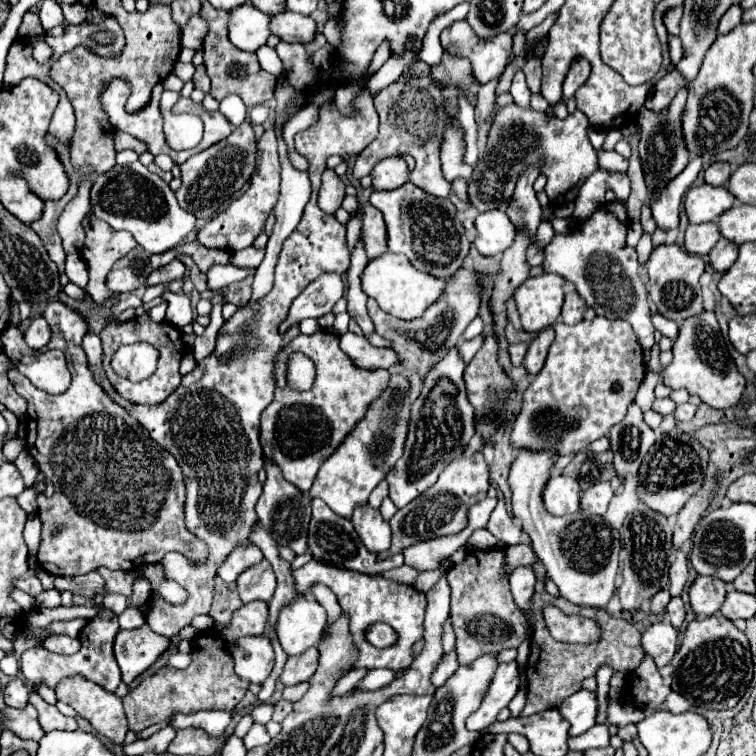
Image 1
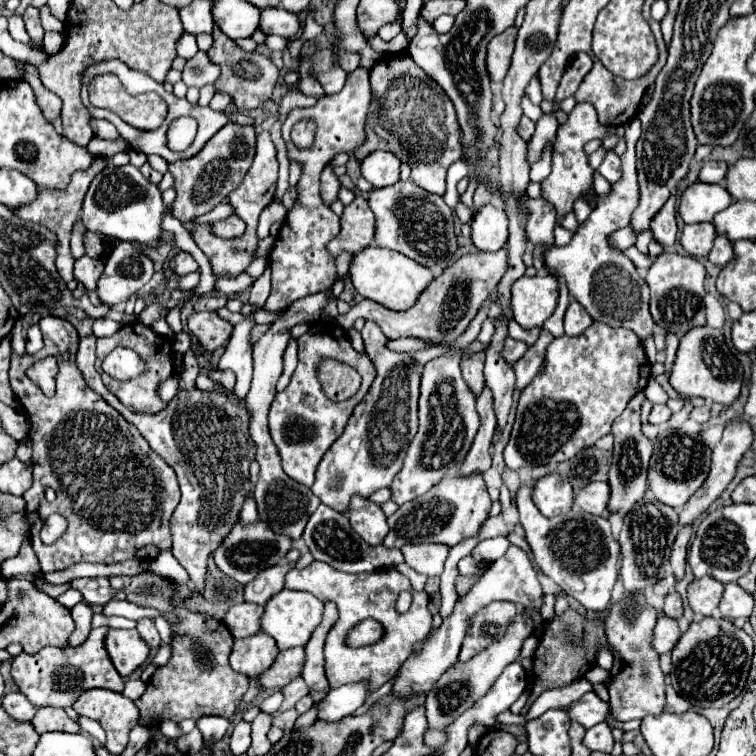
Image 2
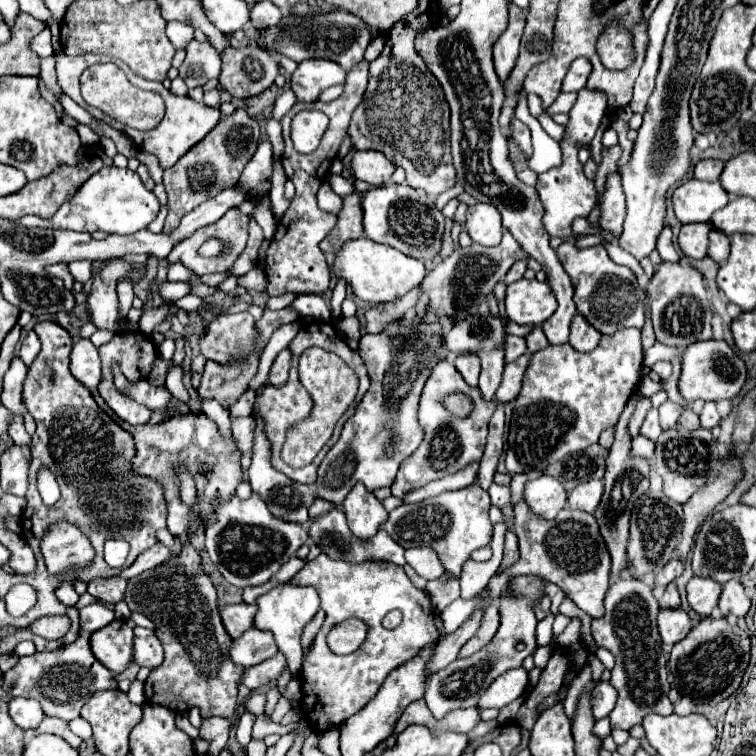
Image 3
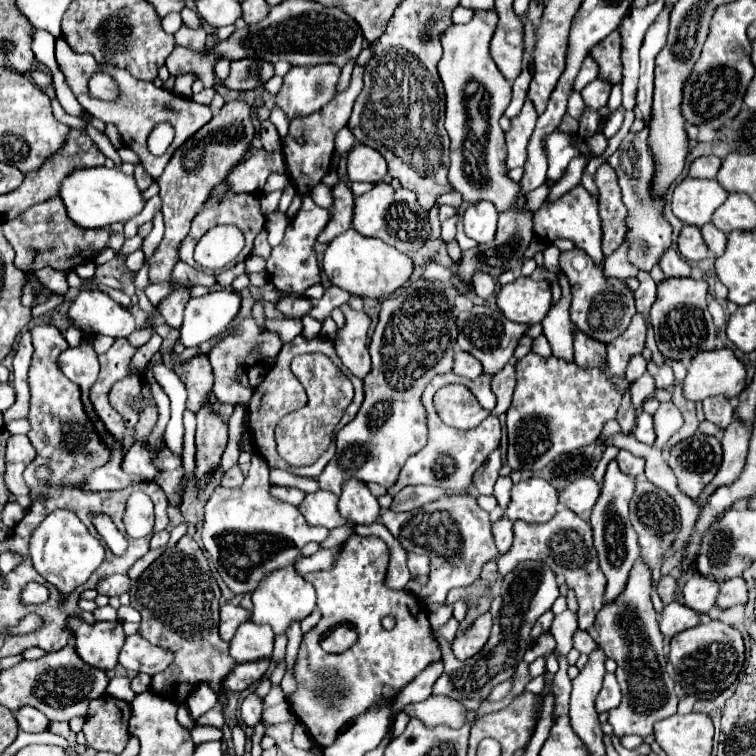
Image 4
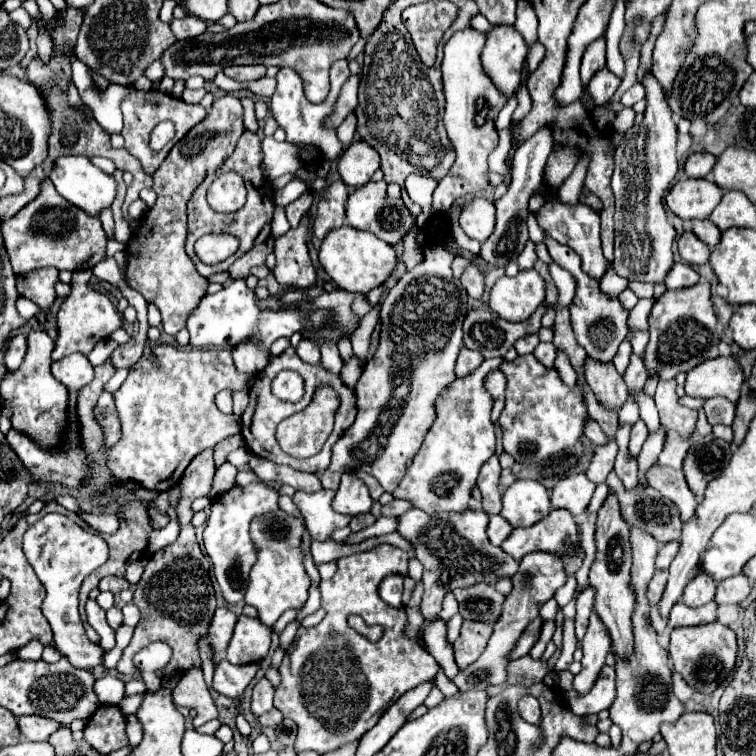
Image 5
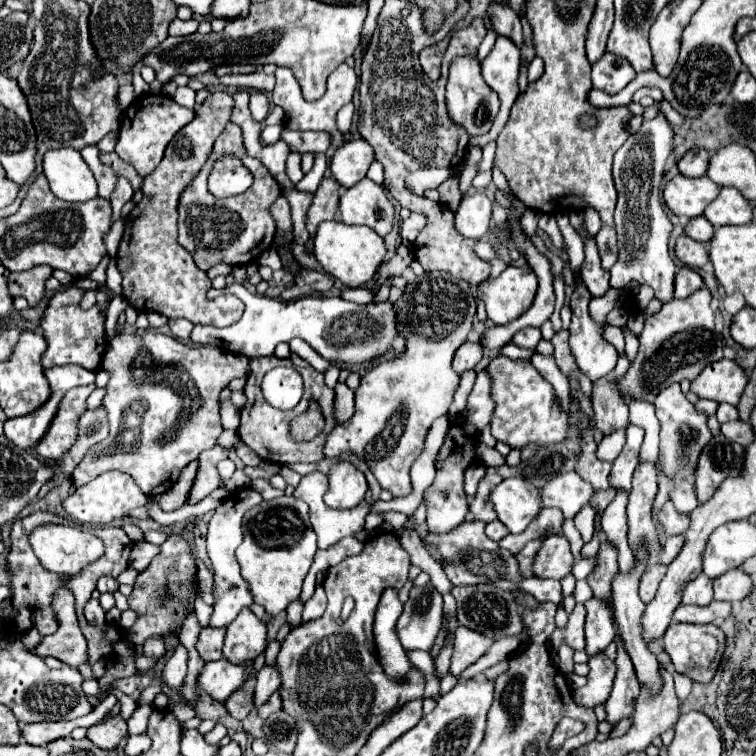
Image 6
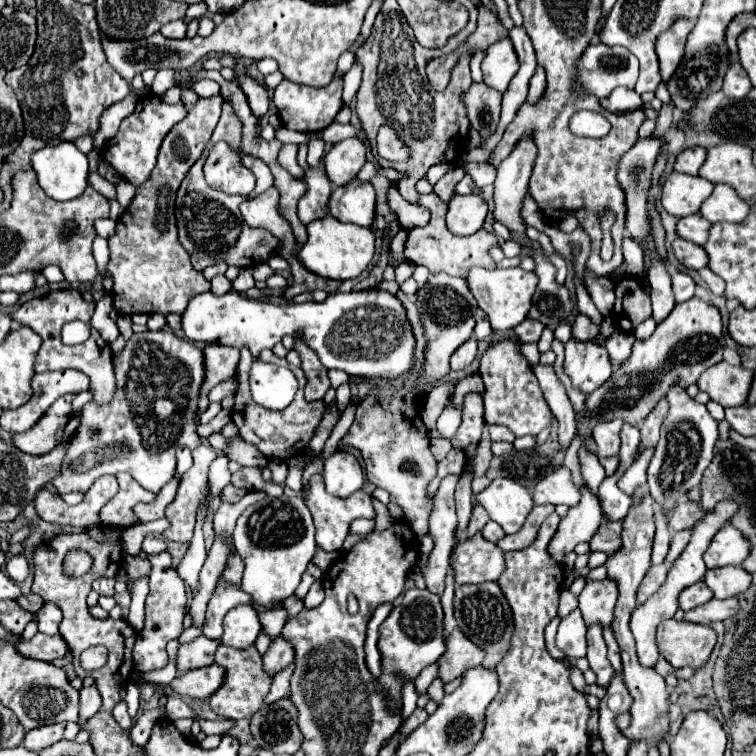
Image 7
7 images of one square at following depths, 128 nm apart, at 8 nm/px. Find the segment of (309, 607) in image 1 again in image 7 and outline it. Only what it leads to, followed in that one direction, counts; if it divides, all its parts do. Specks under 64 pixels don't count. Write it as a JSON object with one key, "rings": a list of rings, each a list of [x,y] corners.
{"rings":[[[266,496],[264,500],[248,506],[242,512],[232,538],[234,548],[246,566],[242,588],[252,596],[256,604],[278,604],[290,594],[294,594],[300,584],[300,576],[304,574],[308,562],[314,556],[314,532],[316,528],[310,510],[300,496]]]}

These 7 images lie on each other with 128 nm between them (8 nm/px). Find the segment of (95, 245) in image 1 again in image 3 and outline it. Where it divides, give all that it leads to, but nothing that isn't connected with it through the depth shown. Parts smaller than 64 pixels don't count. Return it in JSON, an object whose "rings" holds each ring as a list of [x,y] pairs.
{"rings":[[[78,260],[78,262],[70,262],[70,272],[76,280],[80,282],[88,282],[92,278],[92,262],[90,260]]]}

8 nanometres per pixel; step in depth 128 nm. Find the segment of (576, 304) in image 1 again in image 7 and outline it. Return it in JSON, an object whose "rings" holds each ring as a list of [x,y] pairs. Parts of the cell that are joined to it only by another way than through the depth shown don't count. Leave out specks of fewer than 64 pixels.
{"rings":[[[612,420],[612,422],[598,422],[594,428],[594,440],[596,440],[596,454],[598,458],[610,458],[618,456],[620,452],[620,428],[622,420]]]}

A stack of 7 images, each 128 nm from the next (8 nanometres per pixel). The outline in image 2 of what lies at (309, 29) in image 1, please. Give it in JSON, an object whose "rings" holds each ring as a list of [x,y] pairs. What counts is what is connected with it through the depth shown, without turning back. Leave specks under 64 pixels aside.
{"rings":[[[276,6],[276,8],[264,8],[260,10],[260,30],[264,34],[278,34],[278,36],[292,36],[300,28],[298,16]]]}

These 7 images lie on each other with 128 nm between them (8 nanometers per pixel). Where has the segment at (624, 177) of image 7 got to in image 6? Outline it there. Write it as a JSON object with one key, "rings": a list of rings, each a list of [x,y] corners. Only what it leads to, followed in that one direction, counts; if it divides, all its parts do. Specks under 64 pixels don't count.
{"rings":[[[660,112],[654,120],[644,120],[642,128],[622,144],[614,156],[614,182],[618,190],[616,230],[620,256],[612,266],[610,286],[618,288],[630,280],[654,288],[656,298],[666,304],[674,300],[674,274],[676,266],[668,254],[668,238],[672,224],[660,206],[660,182],[666,170],[666,160],[672,152],[672,128]]]}

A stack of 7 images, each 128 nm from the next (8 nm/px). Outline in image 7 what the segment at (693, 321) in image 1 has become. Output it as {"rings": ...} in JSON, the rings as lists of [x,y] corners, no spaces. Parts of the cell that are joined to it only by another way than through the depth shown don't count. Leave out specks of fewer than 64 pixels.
{"rings":[[[722,360],[700,376],[698,388],[702,392],[708,392],[710,398],[722,404],[724,408],[740,406],[748,398],[752,376],[754,376],[752,370],[746,370],[744,366],[730,366]]]}

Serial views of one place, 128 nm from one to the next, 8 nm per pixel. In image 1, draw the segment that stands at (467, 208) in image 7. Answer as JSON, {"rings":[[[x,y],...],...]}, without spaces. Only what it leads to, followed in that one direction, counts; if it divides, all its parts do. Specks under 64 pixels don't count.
{"rings":[[[494,208],[478,214],[476,218],[476,240],[474,246],[484,256],[496,256],[504,252],[514,242],[514,224],[508,220],[506,212]]]}

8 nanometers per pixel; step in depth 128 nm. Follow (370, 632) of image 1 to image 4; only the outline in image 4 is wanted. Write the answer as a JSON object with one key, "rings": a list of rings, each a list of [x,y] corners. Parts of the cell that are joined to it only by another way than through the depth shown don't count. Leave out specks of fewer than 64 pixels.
{"rings":[[[338,626],[330,632],[324,634],[322,638],[322,648],[326,652],[344,652],[356,642],[356,630],[352,626]]]}

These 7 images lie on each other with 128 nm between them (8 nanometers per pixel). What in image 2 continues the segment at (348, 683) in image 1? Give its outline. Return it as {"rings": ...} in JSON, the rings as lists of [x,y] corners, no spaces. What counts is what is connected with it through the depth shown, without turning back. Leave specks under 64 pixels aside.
{"rings":[[[314,703],[312,708],[307,711],[306,713],[300,715],[298,719],[296,720],[294,724],[294,730],[297,730],[299,728],[305,728],[309,727],[312,724],[314,724],[316,718],[317,718],[317,713],[318,713],[318,708],[317,708],[317,703]]]}

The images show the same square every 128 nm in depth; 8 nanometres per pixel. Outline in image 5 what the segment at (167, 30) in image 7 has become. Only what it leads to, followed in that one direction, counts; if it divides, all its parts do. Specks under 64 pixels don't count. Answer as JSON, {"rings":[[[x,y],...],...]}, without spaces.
{"rings":[[[186,16],[182,20],[172,20],[170,28],[174,32],[174,36],[178,40],[186,40],[186,38],[194,38],[206,32],[206,22],[196,18],[196,16]]]}

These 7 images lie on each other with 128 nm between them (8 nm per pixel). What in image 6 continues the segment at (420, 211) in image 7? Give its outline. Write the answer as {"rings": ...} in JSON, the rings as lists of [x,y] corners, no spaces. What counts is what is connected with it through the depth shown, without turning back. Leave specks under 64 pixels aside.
{"rings":[[[412,212],[410,216],[402,221],[400,236],[403,244],[412,245],[418,236],[418,232],[425,227],[427,219],[424,214]]]}

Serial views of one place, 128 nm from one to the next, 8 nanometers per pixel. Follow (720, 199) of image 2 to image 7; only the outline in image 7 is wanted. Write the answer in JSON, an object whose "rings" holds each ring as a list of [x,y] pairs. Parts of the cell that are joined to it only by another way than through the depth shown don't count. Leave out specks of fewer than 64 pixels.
{"rings":[[[672,172],[662,184],[662,206],[676,218],[696,214],[702,202],[712,194],[714,184],[700,176]]]}

